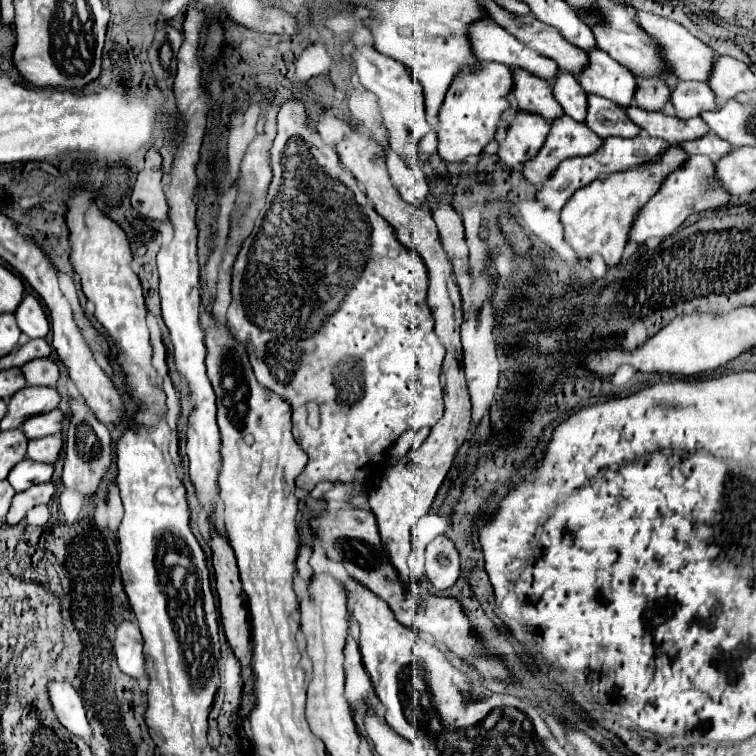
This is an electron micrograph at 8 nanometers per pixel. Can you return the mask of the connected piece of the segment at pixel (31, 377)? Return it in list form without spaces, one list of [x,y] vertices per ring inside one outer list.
[[[52,358],[30,360],[20,370],[28,386],[56,386],[58,382],[58,366]]]

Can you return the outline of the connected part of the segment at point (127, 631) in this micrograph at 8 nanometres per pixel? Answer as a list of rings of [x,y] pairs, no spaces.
[[[122,622],[116,630],[114,654],[118,660],[118,668],[136,680],[148,682],[148,672],[144,668],[144,638],[140,636],[140,628],[132,622]]]

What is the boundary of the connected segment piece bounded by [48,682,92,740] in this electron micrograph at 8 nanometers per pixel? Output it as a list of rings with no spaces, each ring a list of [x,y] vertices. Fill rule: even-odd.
[[[50,682],[48,694],[60,724],[66,726],[74,736],[92,740],[92,728],[88,724],[84,702],[80,700],[78,692],[68,682]]]

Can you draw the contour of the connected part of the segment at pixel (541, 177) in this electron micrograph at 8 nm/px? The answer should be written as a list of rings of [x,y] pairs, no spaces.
[[[564,114],[560,120],[552,122],[550,134],[536,158],[522,164],[522,174],[534,186],[540,186],[562,160],[572,156],[588,156],[596,152],[600,144],[600,136],[596,136],[586,124],[580,124]]]

